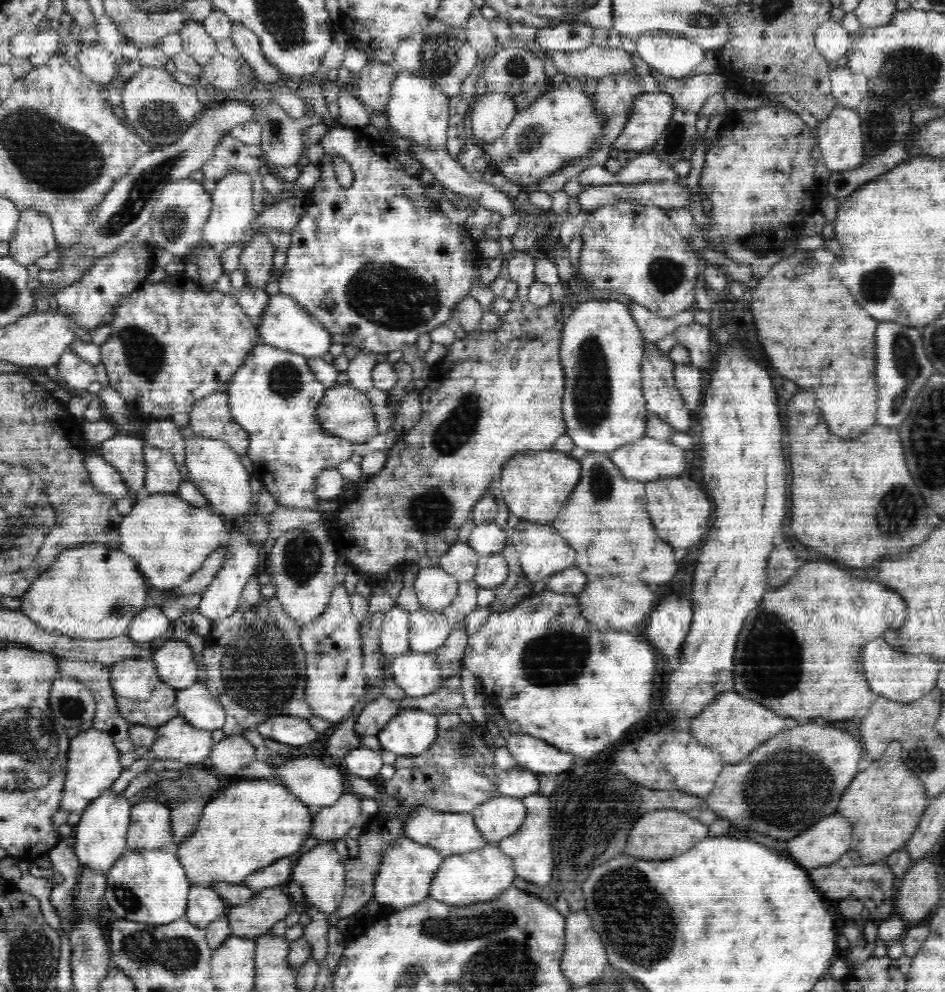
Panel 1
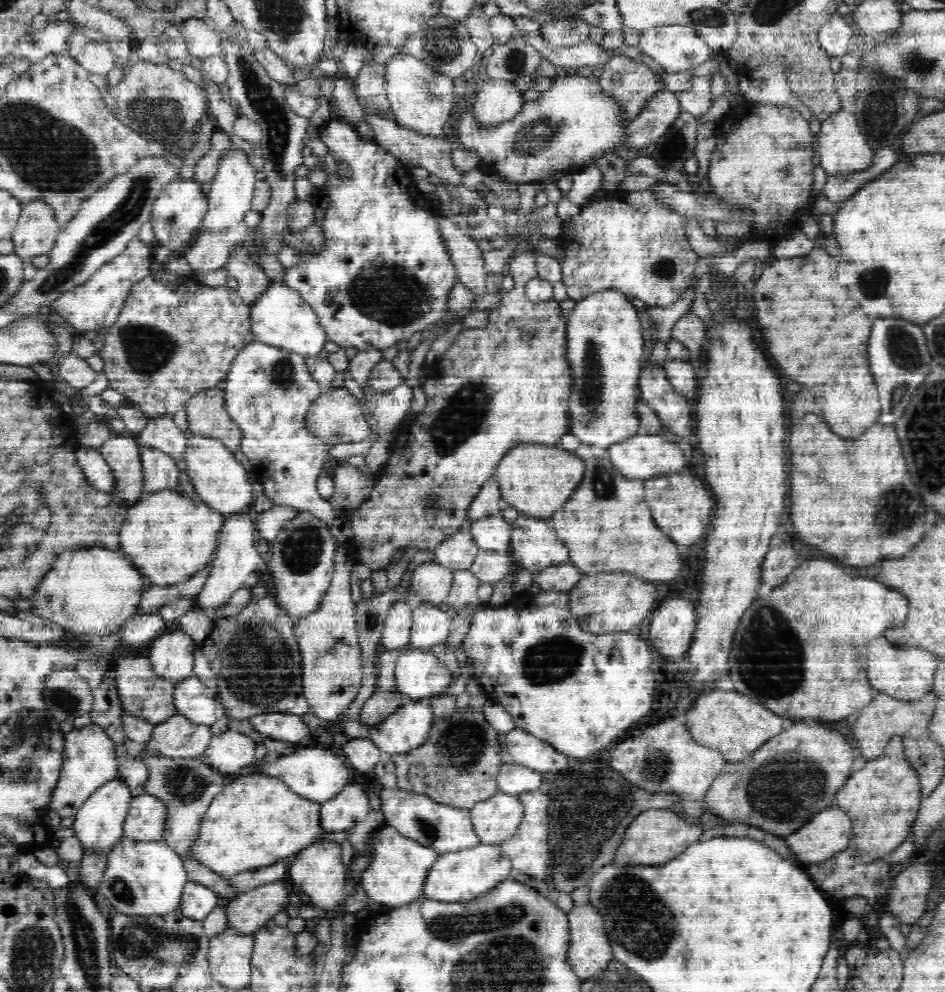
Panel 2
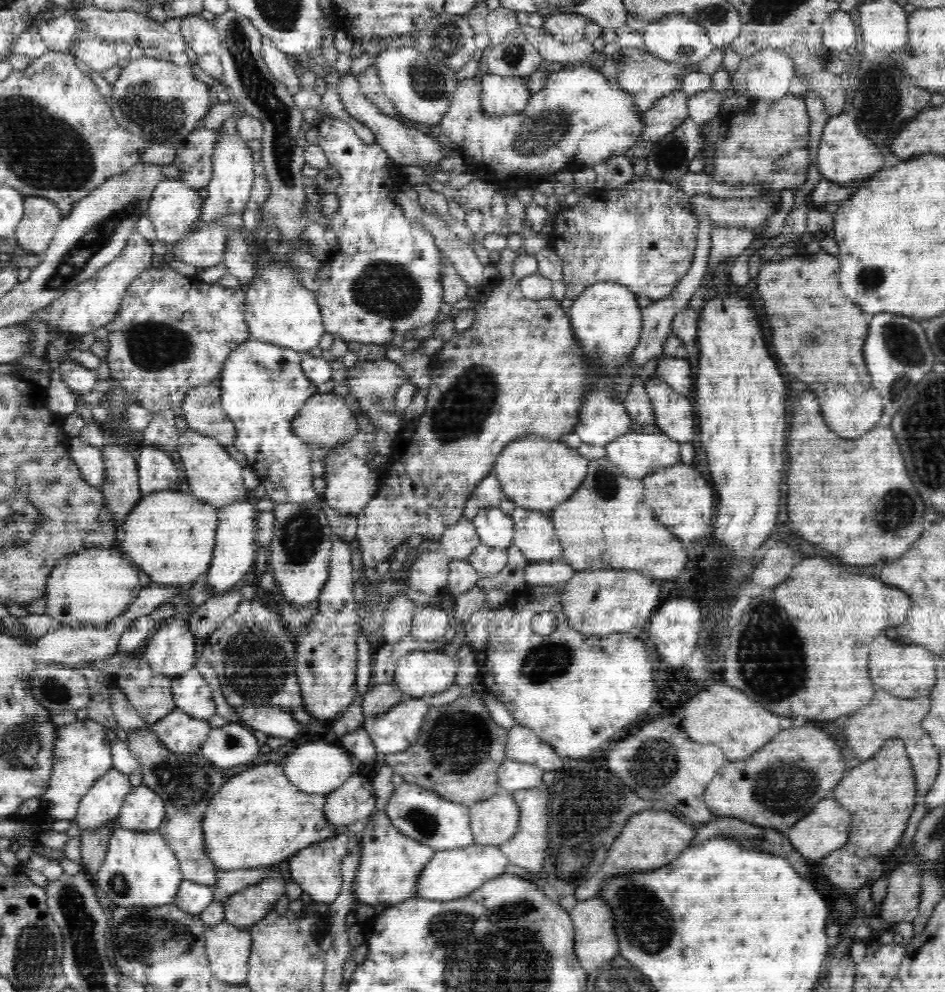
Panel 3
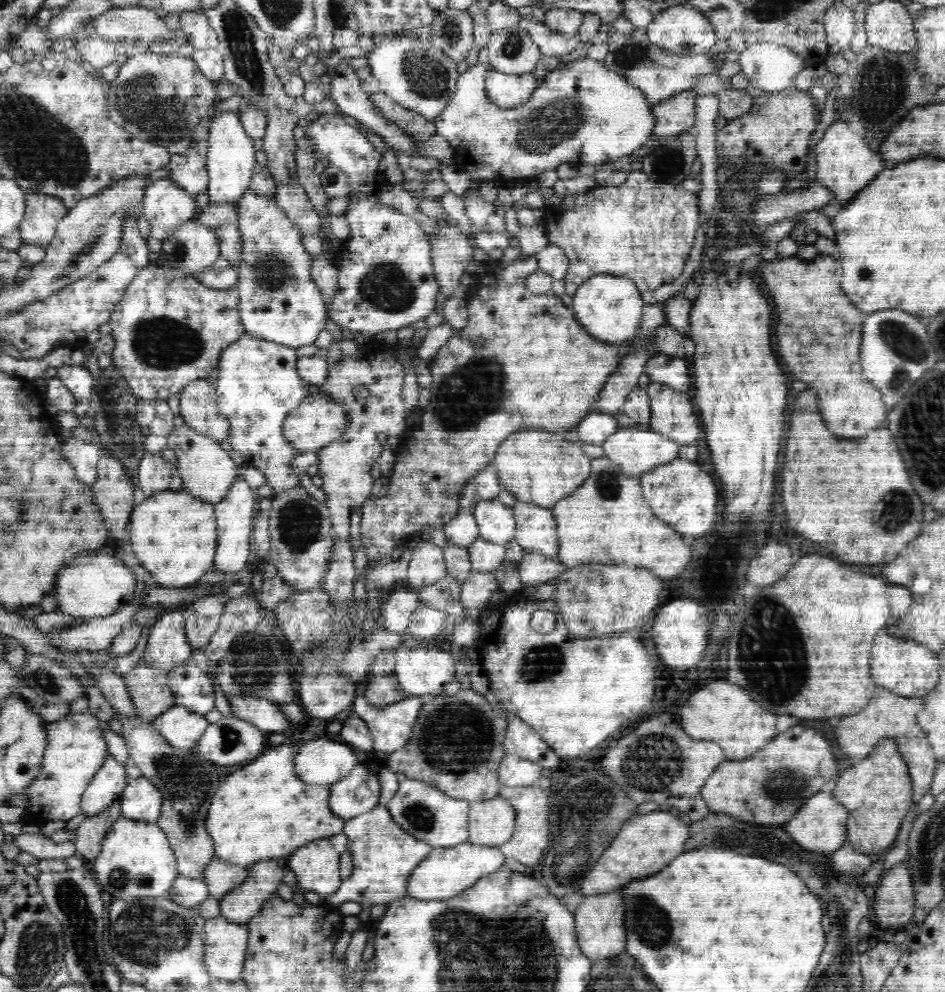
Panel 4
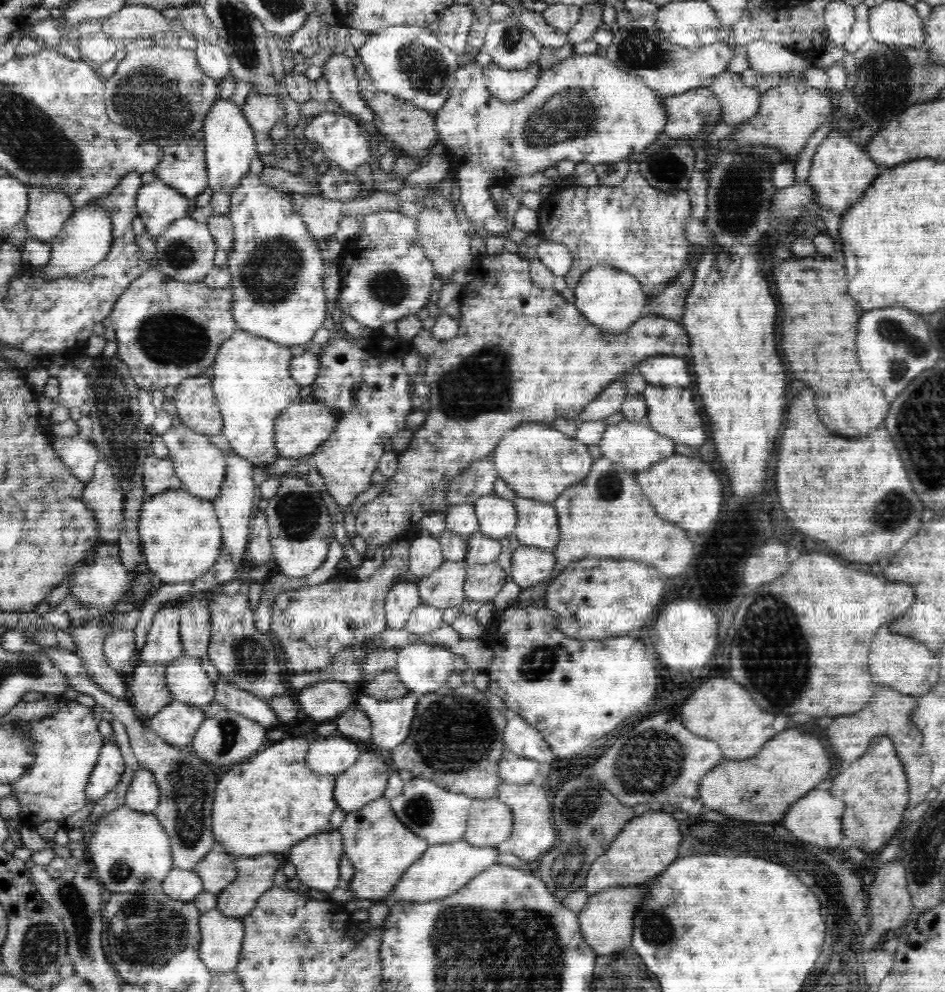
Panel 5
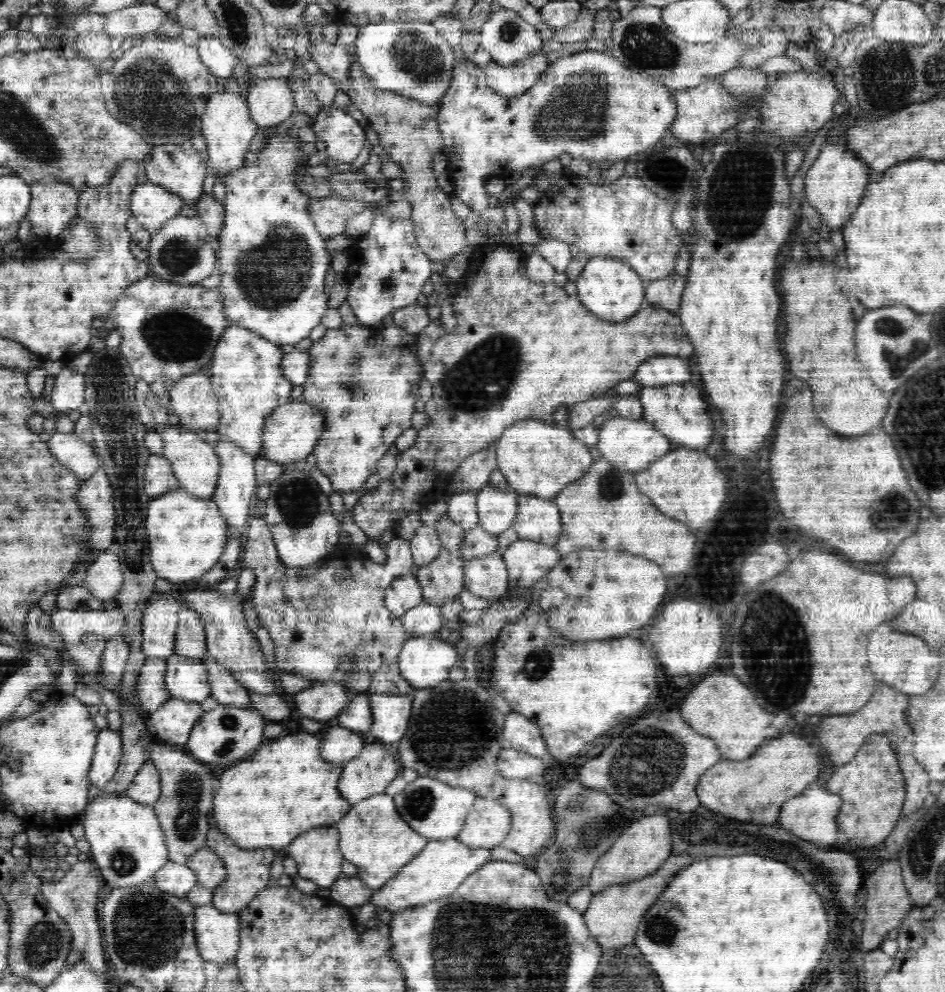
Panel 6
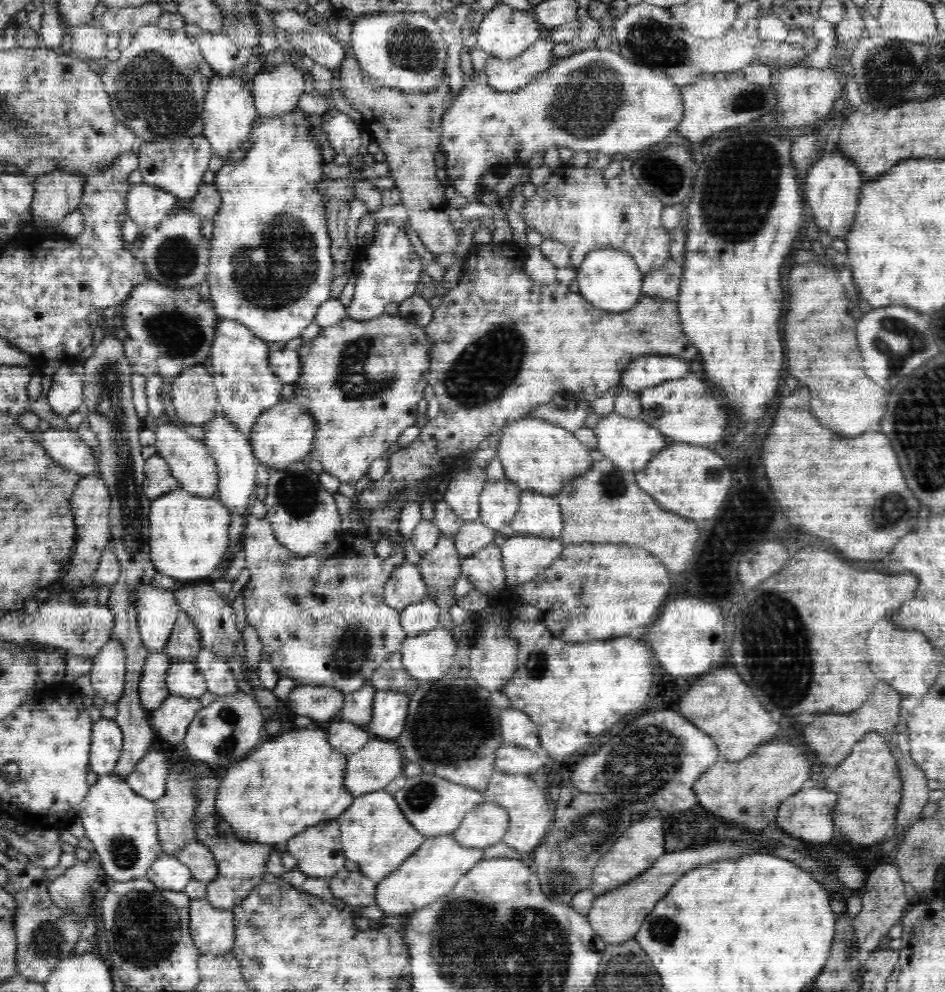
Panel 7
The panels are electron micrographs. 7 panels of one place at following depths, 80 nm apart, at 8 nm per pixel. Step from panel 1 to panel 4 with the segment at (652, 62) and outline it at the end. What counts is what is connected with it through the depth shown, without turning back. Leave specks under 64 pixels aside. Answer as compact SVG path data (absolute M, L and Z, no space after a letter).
M676 4L660 11L646 29L652 45L666 53L700 54L714 48L718 40L706 13L692 4Z

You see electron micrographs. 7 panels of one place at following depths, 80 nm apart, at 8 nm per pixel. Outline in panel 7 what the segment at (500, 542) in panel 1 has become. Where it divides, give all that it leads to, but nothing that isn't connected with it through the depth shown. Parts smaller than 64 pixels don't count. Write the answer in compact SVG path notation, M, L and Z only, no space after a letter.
M509 478L484 485L479 496L479 520L499 531L511 524L519 507L522 490Z

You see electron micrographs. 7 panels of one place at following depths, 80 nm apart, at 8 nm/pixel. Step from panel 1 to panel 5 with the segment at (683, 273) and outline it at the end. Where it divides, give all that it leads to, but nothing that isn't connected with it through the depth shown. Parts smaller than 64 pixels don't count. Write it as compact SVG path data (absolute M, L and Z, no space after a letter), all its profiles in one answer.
M631 171L618 186L569 186L558 190L546 200L539 210L539 230L544 240L561 242L572 253L573 263L566 274L567 287L575 290L585 272L596 264L610 264L636 277L646 292L654 290L659 284L674 280L680 274L691 254L691 243L686 239L686 218L692 212L690 199L685 190L664 192L648 184L642 174Z

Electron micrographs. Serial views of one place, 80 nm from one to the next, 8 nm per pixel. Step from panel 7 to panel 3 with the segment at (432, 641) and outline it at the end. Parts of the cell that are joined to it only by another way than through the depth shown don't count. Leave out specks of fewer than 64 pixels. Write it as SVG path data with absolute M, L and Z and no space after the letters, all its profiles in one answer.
M414 650L396 660L395 685L413 698L425 698L455 684L457 662L450 651Z

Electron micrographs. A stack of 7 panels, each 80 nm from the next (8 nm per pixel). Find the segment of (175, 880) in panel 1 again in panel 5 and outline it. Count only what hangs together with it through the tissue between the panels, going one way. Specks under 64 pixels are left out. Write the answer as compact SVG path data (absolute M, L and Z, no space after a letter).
M126 804L118 805L112 812L106 812L104 816L98 816L92 822L88 836L90 847L87 860L93 865L95 877L106 890L112 894L163 891L161 884L173 870L173 858L169 836L154 812L136 812L135 809L128 808Z

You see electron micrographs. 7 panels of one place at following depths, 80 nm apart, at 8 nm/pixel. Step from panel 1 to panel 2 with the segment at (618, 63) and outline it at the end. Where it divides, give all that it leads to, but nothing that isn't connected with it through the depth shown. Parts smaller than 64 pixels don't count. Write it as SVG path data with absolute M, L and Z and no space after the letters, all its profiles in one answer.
M540 31L522 32L518 34L528 45L531 45L543 58L547 58L552 64L565 68L567 71L578 71L604 66L613 56L600 45L588 43L572 46L560 47L544 41Z

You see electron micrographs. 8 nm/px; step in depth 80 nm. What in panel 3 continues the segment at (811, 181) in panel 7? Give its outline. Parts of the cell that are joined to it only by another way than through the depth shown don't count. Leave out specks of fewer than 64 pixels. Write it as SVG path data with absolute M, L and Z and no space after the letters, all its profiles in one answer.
M844 111L835 117L829 117L823 128L817 150L817 168L823 176L821 178L839 186L861 185L880 170L882 164L884 164L884 153L876 152L876 146L860 134L860 129L856 126L856 121L849 111Z

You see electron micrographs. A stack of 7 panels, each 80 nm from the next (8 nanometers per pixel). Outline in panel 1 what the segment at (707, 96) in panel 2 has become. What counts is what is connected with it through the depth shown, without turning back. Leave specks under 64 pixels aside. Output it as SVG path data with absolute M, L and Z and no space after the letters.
M652 69L651 75L660 84L660 91L672 96L676 107L697 113L714 94L724 91L726 80L720 72L690 76L684 82L676 78L666 78Z

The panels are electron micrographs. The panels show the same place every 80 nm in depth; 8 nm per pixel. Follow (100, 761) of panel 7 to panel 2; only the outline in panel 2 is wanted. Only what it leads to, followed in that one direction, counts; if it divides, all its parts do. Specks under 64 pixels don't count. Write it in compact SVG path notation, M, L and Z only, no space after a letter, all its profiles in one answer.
M112 777L104 784L92 792L92 796L88 796L84 800L84 804L80 806L75 814L73 823L74 835L80 840L83 852L86 849L90 851L106 851L112 852L112 846L124 835L123 826L128 812L129 802L132 800L128 785L119 777Z

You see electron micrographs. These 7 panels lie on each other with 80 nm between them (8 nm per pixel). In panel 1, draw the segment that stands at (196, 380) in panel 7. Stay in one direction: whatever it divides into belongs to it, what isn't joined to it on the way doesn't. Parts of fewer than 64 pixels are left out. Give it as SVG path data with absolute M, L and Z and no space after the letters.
M210 393L193 405L189 415L195 435L221 440L238 456L248 453L249 435L232 419L227 393Z

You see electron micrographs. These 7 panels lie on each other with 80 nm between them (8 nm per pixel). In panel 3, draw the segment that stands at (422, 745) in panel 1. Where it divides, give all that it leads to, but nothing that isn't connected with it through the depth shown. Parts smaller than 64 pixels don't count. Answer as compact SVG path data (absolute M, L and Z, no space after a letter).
M422 697L412 698L394 705L388 712L364 718L363 728L368 731L379 755L404 752L412 746L428 714L428 702Z

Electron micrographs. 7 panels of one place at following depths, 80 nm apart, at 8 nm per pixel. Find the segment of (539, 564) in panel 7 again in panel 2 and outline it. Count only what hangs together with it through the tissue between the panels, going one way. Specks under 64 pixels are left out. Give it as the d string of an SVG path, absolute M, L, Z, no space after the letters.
M570 562L558 565L548 565L533 574L533 582L537 582L541 589L556 592L568 592L576 585L579 577L583 575L581 570Z

